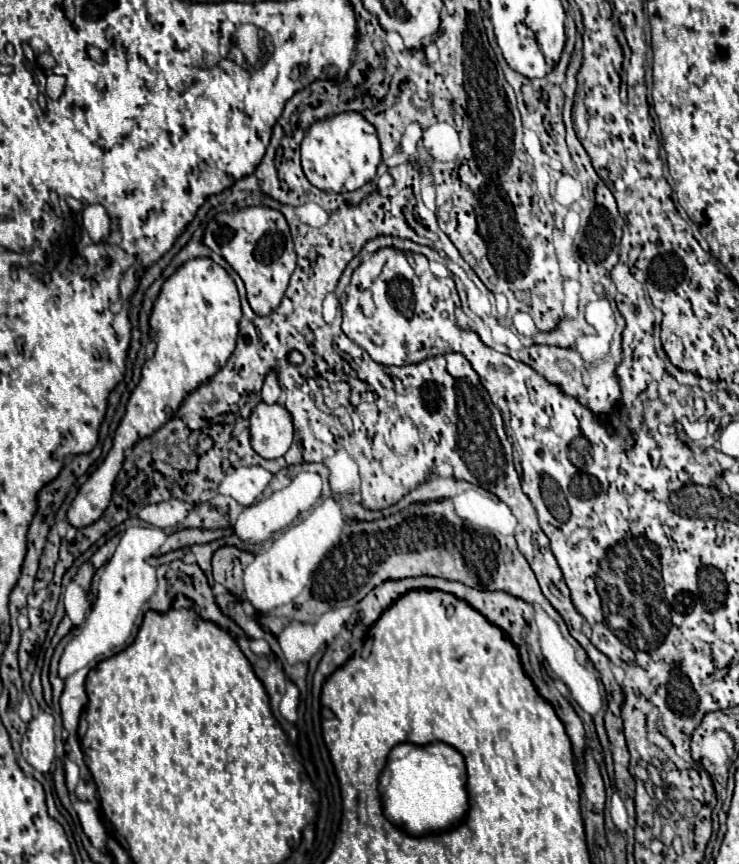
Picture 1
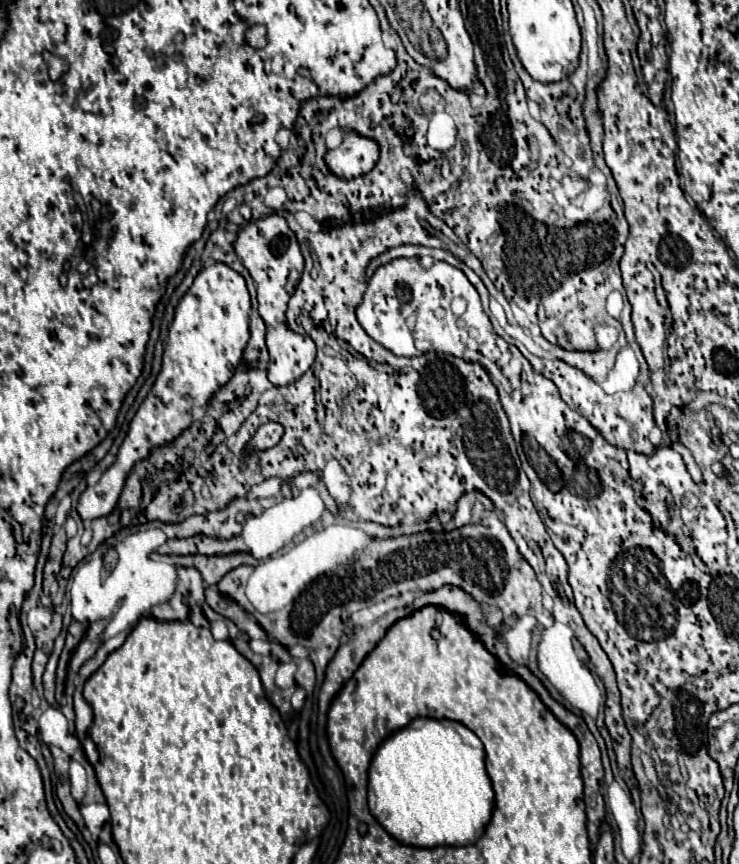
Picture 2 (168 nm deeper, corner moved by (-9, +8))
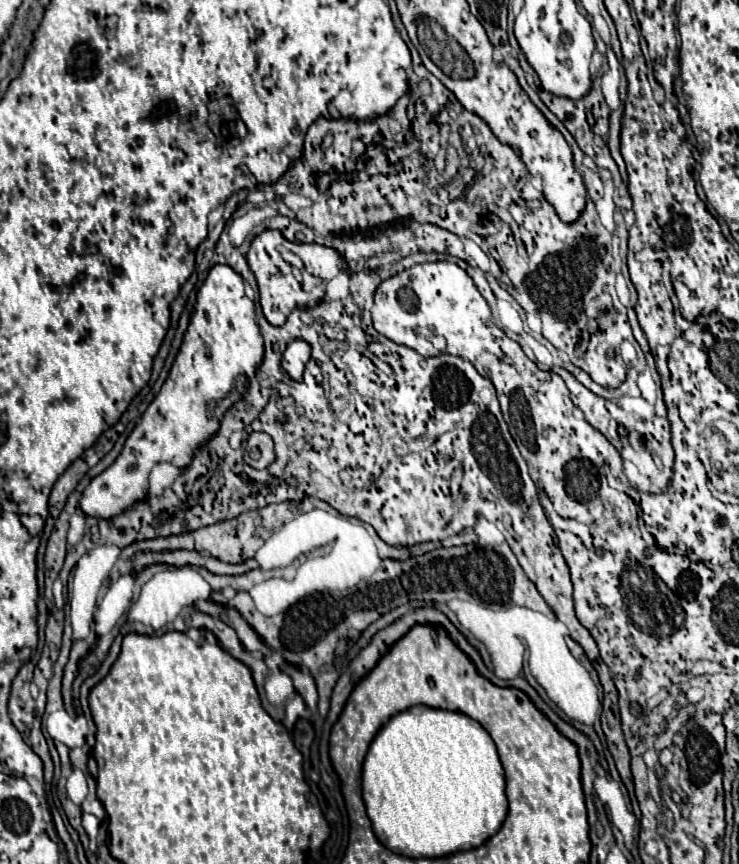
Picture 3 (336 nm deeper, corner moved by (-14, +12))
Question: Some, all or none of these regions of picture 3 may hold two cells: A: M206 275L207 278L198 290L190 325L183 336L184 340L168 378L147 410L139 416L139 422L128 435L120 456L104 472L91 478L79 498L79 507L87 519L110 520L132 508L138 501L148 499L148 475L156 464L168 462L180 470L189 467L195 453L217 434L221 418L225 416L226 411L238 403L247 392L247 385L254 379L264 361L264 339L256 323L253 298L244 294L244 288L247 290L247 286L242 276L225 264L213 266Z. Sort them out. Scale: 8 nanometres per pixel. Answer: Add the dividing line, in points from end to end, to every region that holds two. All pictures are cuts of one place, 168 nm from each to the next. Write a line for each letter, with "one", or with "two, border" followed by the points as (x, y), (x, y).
A: one

